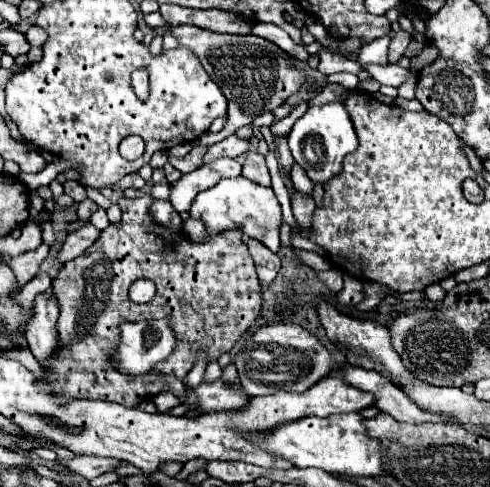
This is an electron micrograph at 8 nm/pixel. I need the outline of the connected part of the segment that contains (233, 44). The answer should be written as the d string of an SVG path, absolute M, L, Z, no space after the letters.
M178 26L178 28L172 28L170 34L178 40L180 46L186 46L192 54L198 56L204 70L210 74L210 78L218 84L218 88L228 100L226 128L218 134L208 134L196 140L198 144L210 146L214 142L220 142L222 138L228 138L240 126L248 126L254 122L254 118L278 108L288 96L292 96L306 82L304 72L300 68L290 66L286 52L260 36L216 34L196 26Z

